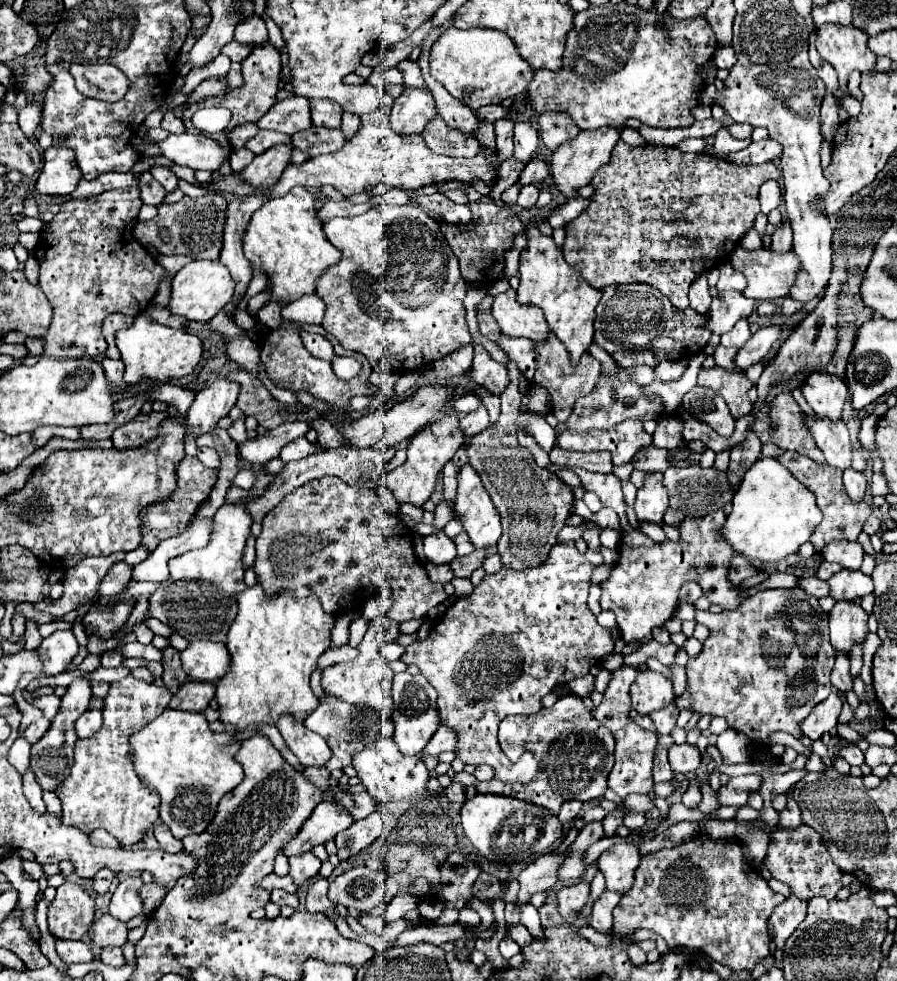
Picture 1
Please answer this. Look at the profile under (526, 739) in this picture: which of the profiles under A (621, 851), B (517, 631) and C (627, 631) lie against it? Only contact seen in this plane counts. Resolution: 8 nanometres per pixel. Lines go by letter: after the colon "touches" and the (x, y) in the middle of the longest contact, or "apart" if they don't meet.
A: apart
B: touches (525, 751)
C: apart

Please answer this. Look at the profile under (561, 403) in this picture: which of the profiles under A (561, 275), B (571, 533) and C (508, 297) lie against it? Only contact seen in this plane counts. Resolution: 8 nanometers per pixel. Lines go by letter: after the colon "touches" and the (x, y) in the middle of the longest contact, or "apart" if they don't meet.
A: touches (566, 349)
B: apart
C: touches (544, 339)

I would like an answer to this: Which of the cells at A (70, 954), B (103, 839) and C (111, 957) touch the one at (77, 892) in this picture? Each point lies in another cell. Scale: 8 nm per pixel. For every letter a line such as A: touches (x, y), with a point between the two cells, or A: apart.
A: touches (70, 939)
B: apart
C: apart

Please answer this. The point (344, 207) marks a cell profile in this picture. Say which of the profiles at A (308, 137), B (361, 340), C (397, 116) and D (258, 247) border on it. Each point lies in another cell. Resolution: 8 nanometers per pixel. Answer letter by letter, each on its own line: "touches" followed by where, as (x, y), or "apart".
A: apart
B: touches (349, 216)
C: apart
D: touches (317, 216)

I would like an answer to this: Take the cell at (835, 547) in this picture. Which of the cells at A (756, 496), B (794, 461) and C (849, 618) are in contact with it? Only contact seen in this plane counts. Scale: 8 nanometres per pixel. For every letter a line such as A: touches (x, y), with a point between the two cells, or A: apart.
A: apart
B: touches (835, 540)
C: apart

